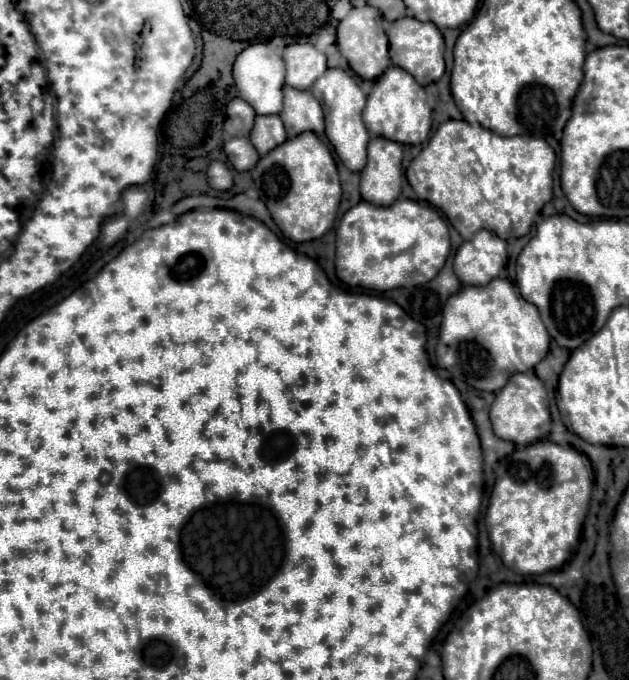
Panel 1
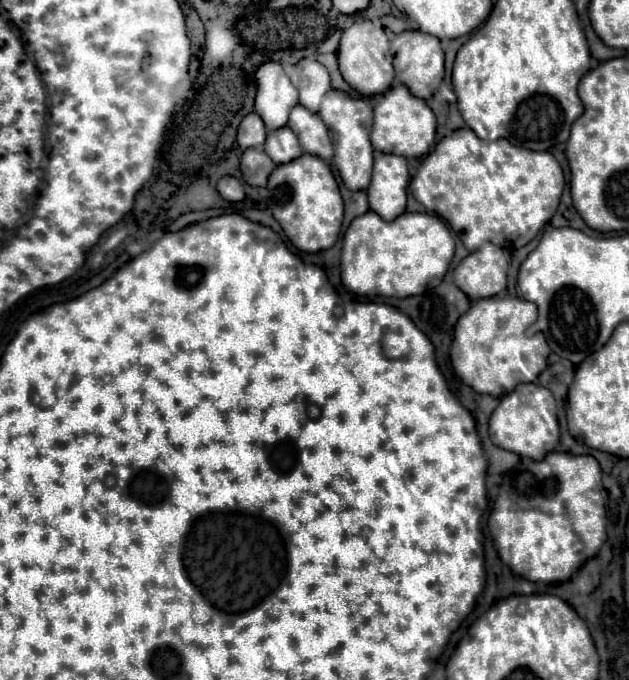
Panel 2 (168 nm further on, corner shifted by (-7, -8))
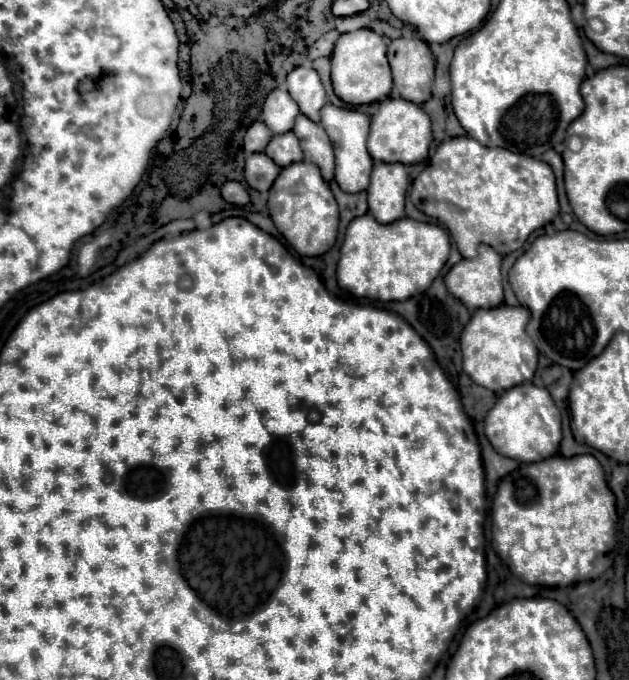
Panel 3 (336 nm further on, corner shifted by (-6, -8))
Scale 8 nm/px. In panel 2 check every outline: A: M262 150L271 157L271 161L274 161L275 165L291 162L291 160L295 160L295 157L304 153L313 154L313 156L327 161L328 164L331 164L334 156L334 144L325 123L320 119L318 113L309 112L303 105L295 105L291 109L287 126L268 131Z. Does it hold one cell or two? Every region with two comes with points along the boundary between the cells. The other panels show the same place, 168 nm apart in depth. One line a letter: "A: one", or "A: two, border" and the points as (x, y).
A: two, border (287, 125), (298, 140), (303, 153)

